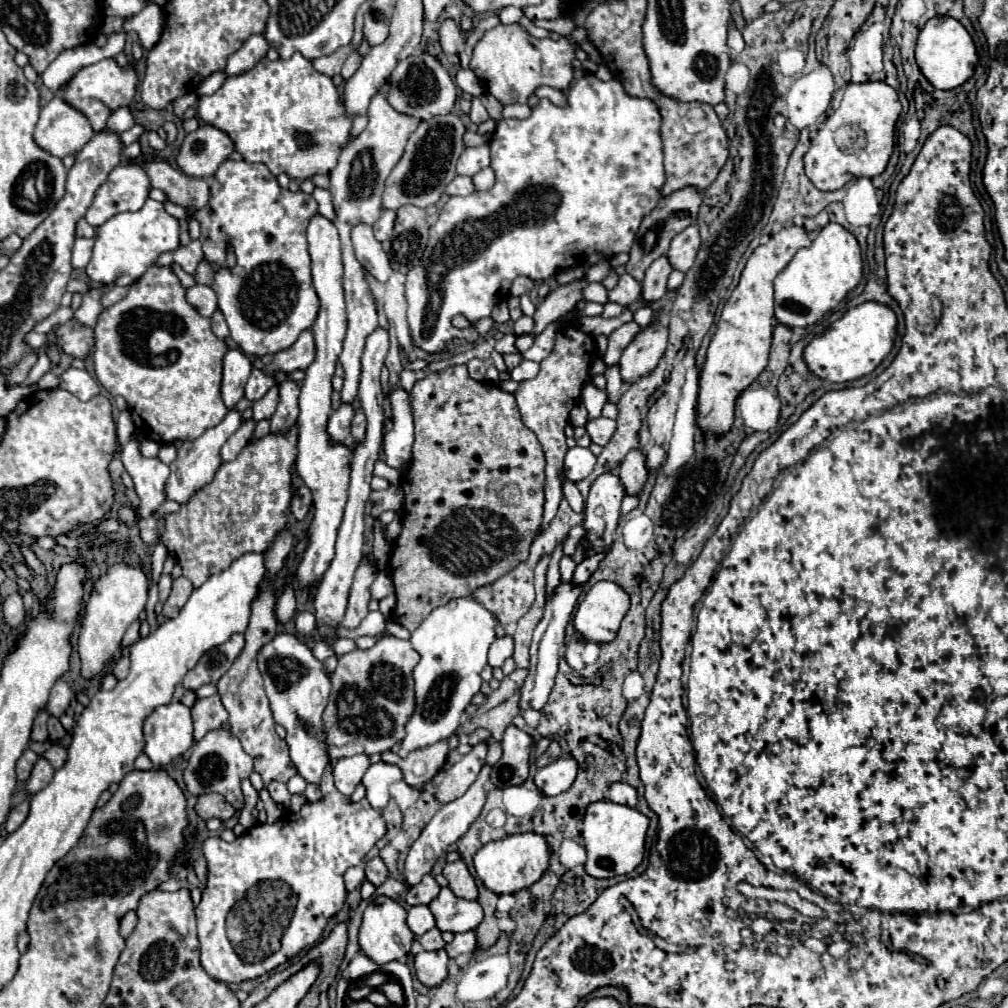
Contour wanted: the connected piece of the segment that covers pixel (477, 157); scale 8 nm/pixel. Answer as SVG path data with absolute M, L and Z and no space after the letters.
M479 145L479 147L467 147L459 161L457 161L457 173L473 177L477 171L483 167L489 167L489 145Z

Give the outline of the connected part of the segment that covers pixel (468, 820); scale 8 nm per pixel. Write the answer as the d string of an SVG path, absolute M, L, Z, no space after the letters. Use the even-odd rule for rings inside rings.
M485 765L481 769L479 777L475 779L475 783L467 789L467 793L463 797L451 801L451 803L445 803L433 815L433 819L425 825L425 829L421 831L421 835L413 841L413 845L411 845L411 849L409 849L407 857L405 857L405 869L403 869L403 877L405 877L407 885L417 885L423 879L423 875L431 873L433 865L437 863L439 857L445 855L447 847L453 845L457 839L461 839L467 833L467 829L471 827L471 823L479 817L479 813L481 813L481 809L485 805L485 793L487 793L487 785L489 785L489 773L491 773L491 767Z

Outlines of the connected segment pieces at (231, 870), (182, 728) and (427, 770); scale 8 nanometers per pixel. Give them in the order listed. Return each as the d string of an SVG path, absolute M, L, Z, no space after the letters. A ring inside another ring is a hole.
M331 767L325 771L325 777L323 777L323 781L321 781L321 793L323 793L323 797L321 797L321 801L315 801L315 803L305 803L303 807L301 807L301 811L299 813L291 813L291 811L287 811L287 813L283 813L281 817L279 817L279 821L275 821L275 823L271 823L271 825L267 825L267 823L261 823L261 825L253 825L249 831L245 831L245 835L241 835L241 837L237 837L233 843L225 843L225 841L221 841L219 837L209 837L209 839L205 839L203 841L203 855L205 855L205 859L207 859L207 867L209 867L209 873L207 873L207 887L203 889L203 895L201 895L201 903L197 905L197 909L195 909L195 915L197 915L197 935L199 935L199 947L201 947L201 965L203 965L203 969L213 977L213 979L217 979L217 981L223 981L223 983L243 983L243 981L249 981L249 979L255 979L255 977L259 977L259 975L263 975L263 973L269 973L271 969L275 969L277 965L281 965L281 963L285 963L285 961L289 961L291 957L295 957L297 953L301 953L303 949L307 949L307 947L311 947L313 943L317 943L319 939L321 939L321 935L323 935L323 931L325 931L325 927L327 927L327 923L329 923L329 919L333 917L333 915L337 915L341 909L343 909L343 903L345 903L345 897L347 897L347 891L345 891L345 883L343 883L343 873L351 867L351 865L359 865L361 861L363 861L363 857L367 855L367 851L387 833L387 825L385 825L385 821L383 821L383 817L381 817L381 813L377 811L377 809L373 809L371 805L369 805L369 801L367 799L361 799L359 803L351 803L347 797L341 797L341 793L337 793L337 789L335 789L335 785L333 785L333 775L331 775ZM289 911L293 911L293 917L291 917L291 923L289 923L289 929L285 929L285 933L283 933L283 937L281 937L281 929L275 929L277 927L277 921L281 921L281 919L287 919L287 913ZM273 915L283 915L281 919L275 919ZM253 919L255 919L255 923L259 921L259 927L263 929L263 927L267 927L269 925L269 937L281 937L281 947L279 947L279 951L277 953L271 953L269 957L265 957L265 959L261 959L261 961L257 961L255 963L255 967L253 967L253 963L249 961L249 923L253 923Z
M179 701L157 707L143 721L143 739L143 753L151 759L155 769L183 755L195 743L189 707Z
M439 741L435 745L411 751L405 759L401 759L397 753L387 749L381 753L381 761L401 767L405 775L403 779L409 785L419 787L429 779L433 779L433 775L445 765L445 755L447 755L447 741Z

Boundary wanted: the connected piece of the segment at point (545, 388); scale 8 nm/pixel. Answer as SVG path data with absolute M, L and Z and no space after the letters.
M565 325L557 331L557 341L547 359L541 361L541 371L535 379L521 381L515 399L519 405L519 413L523 423L537 435L547 467L545 467L545 511L543 511L543 529L553 521L559 501L563 499L561 493L561 469L563 469L563 457L567 453L565 443L565 425L569 421L569 411L575 407L577 401L581 401L581 387L589 381L589 365L593 361L593 339L579 331L577 327Z

